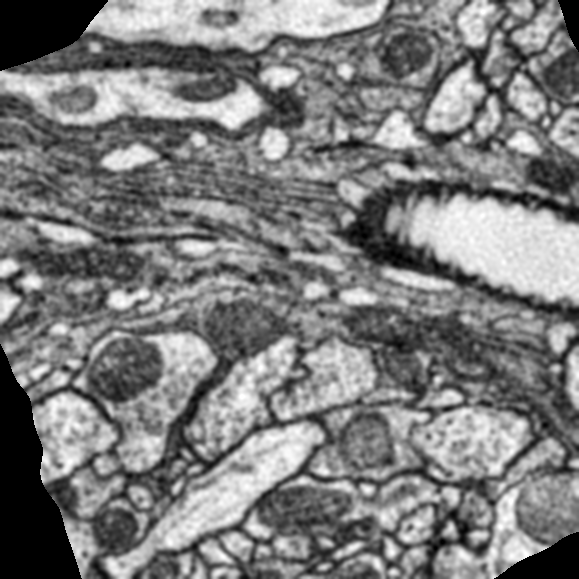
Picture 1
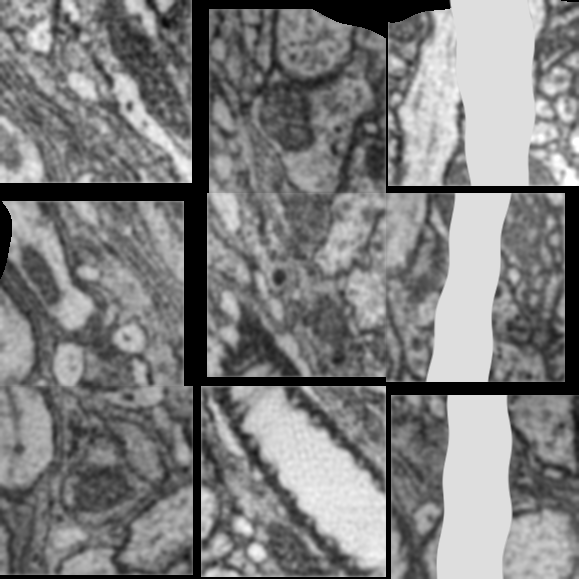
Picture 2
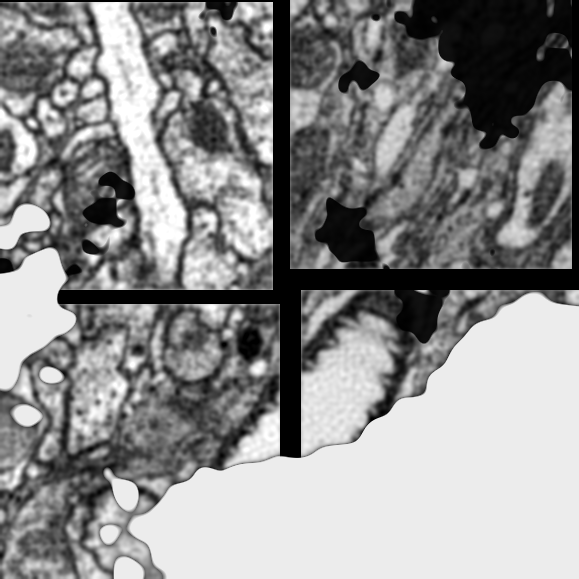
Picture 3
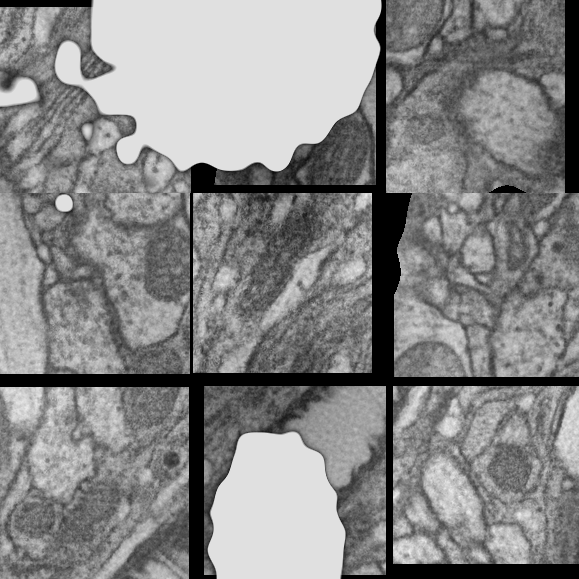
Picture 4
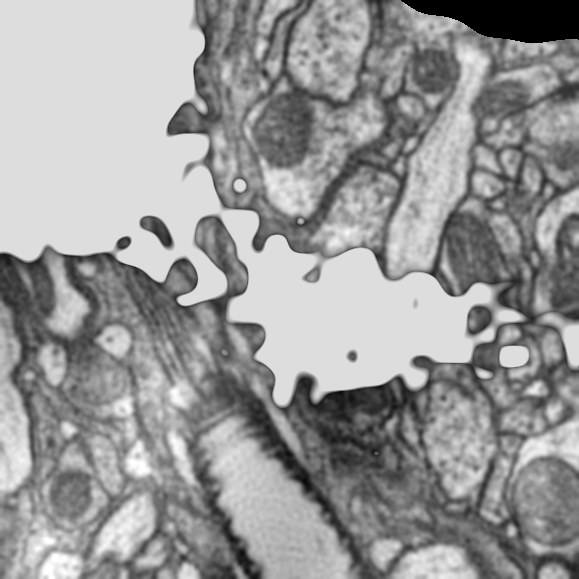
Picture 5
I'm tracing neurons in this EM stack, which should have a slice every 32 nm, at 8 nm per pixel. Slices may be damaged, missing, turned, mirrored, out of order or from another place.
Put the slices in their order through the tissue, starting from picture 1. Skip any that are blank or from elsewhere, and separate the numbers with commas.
1, 5, 4, 2, 3

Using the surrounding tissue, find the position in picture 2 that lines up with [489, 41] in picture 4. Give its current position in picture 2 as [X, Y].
[561, 478]

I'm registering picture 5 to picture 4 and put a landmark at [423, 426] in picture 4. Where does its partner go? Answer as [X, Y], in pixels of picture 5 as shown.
[164, 473]

